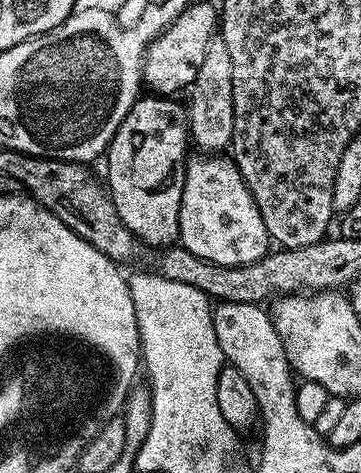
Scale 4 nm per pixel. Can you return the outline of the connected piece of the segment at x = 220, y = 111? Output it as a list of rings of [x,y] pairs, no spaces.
[[[216,34],[209,40],[197,78],[189,87],[191,104],[188,103],[189,136],[202,153],[217,154],[231,143],[235,113],[233,112],[233,64],[230,63],[229,48],[225,47],[222,35]]]

